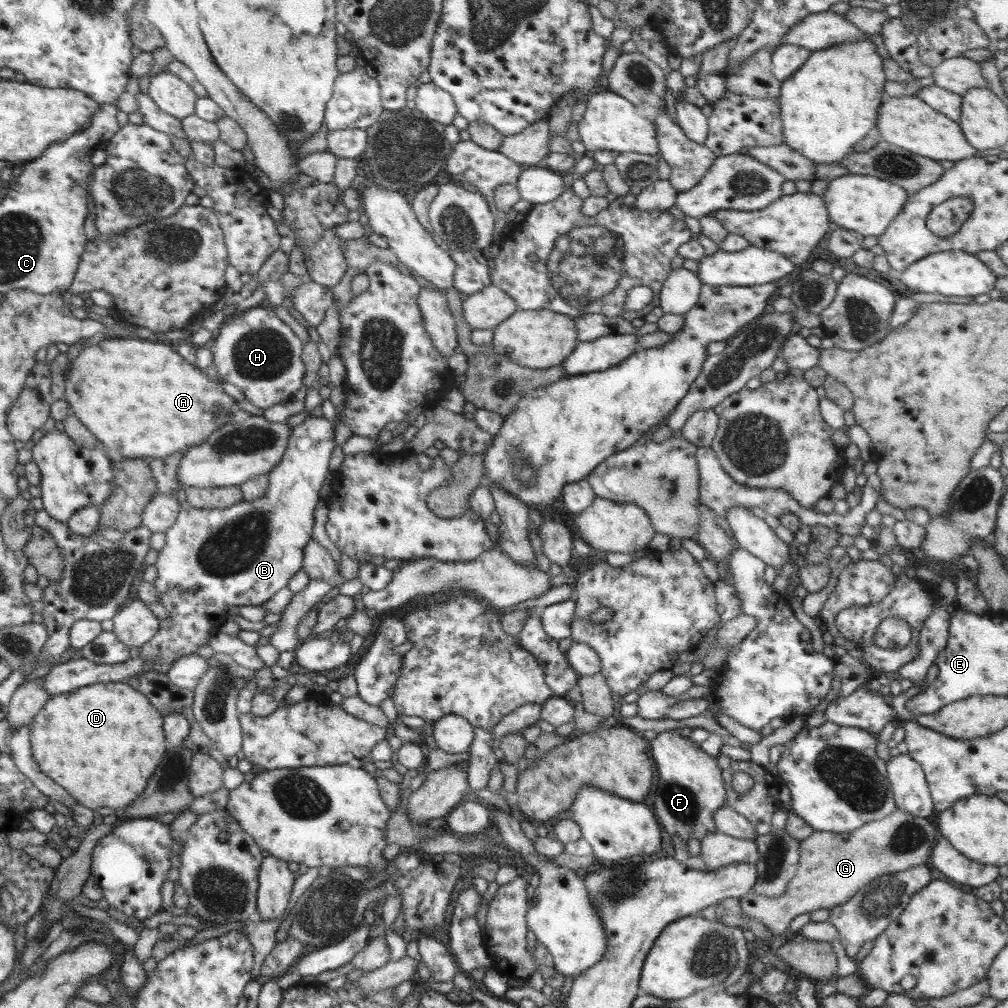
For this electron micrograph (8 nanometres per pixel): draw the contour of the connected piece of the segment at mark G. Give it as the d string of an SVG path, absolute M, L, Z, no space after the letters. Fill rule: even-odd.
M898 808L887 817L866 823L849 833L814 831L800 841L800 861L786 892L780 897L766 898L753 890L748 891L740 898L741 910L762 921L772 935L781 935L787 932L794 917L848 902L862 886L882 874L901 873L913 866L929 865L938 837L937 827L931 819L916 817Z

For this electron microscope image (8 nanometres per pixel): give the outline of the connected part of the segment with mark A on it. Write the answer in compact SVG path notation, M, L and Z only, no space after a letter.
M139 334L127 338L116 338L112 336L104 339L103 342L97 345L85 344L79 355L72 359L68 369L68 379L65 380L65 399L68 401L68 405L70 405L72 414L80 419L80 422L84 424L103 446L118 450L124 457L130 459L146 460L148 457L164 459L175 453L184 454L184 452L190 449L190 446L202 444L212 432L216 432L218 428L222 428L224 424L228 424L233 420L233 413L236 409L237 401L222 389L222 382L206 376L204 370L199 369L197 366L186 361L185 358L182 358L172 345L165 345L152 338L140 338Z

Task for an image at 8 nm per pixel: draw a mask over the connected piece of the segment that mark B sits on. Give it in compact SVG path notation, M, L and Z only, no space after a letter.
M309 416L301 424L293 427L292 434L290 434L290 440L288 440L288 446L286 453L282 456L281 462L268 474L269 476L269 486L267 487L266 493L263 497L252 501L243 501L231 507L218 508L218 509L200 509L194 508L187 504L182 504L179 509L178 517L172 527L165 533L166 534L166 544L164 547L158 551L158 559L156 560L156 572L158 572L158 577L153 583L156 587L156 593L158 594L158 601L168 612L168 617L166 619L160 619L160 627L158 627L158 632L150 641L146 642L145 645L140 647L140 658L144 660L150 660L152 665L150 665L150 671L158 674L167 674L172 666L174 660L178 660L181 656L186 656L186 654L196 654L198 653L198 648L200 646L206 646L208 644L208 638L214 636L214 633L220 631L220 626L223 622L228 619L228 607L229 606L259 606L264 605L268 600L271 600L283 587L287 587L290 578L296 574L300 569L302 569L304 549L306 548L306 543L312 539L313 527L315 523L314 511L318 502L322 499L319 497L320 490L325 484L325 480L329 472L329 461L332 451L336 446L335 437L336 428L327 421L324 416L322 418L314 418Z

